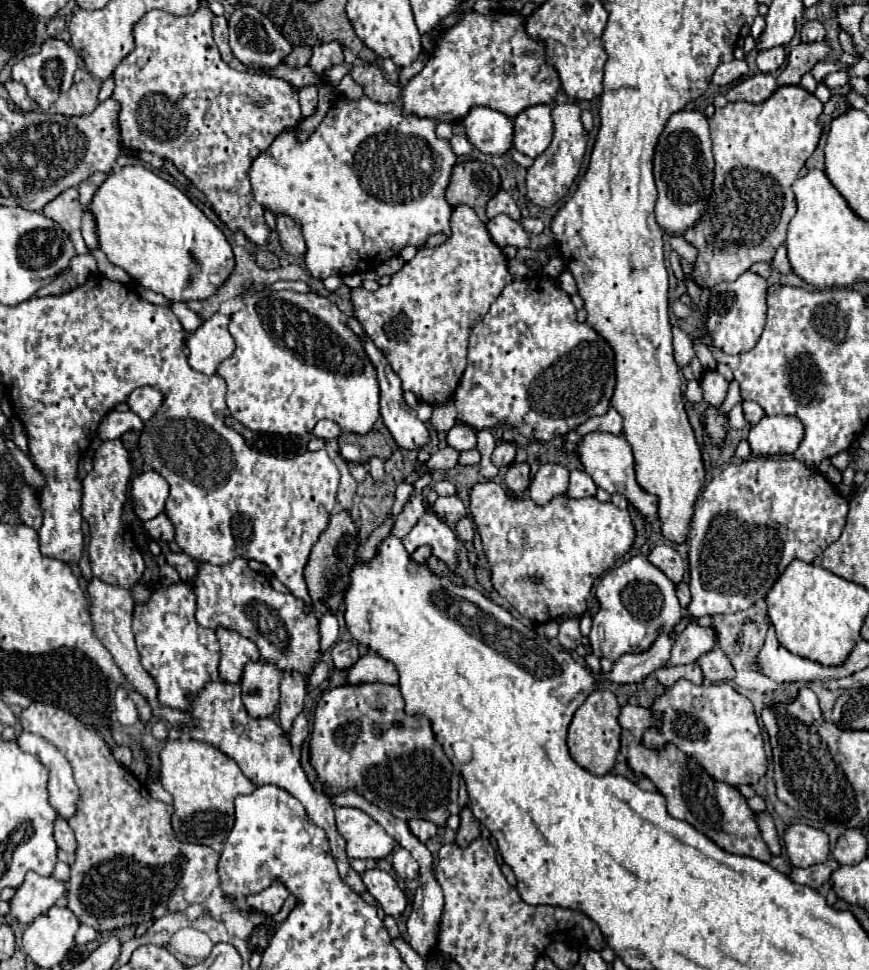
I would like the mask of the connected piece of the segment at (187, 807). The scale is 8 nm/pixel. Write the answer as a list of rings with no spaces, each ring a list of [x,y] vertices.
[[[191,738],[167,740],[159,758],[161,758],[159,782],[173,796],[175,812],[171,818],[171,826],[175,838],[205,846],[221,844],[233,828],[235,796],[251,794],[255,790],[255,784],[249,778],[245,778],[235,760],[231,760],[219,748],[207,742]]]

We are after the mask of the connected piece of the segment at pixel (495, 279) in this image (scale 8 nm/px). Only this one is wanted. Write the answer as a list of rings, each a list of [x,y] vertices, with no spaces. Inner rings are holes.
[[[455,206],[449,240],[445,240],[441,246],[419,250],[411,262],[391,276],[387,286],[381,286],[375,292],[367,292],[365,288],[351,290],[351,302],[359,324],[385,354],[393,372],[401,378],[403,390],[413,392],[419,402],[439,406],[453,398],[455,388],[463,378],[463,368],[467,368],[467,338],[471,328],[487,314],[489,306],[497,300],[503,288],[511,284],[511,280],[513,276],[509,274],[507,258],[491,240],[485,224],[471,208]]]

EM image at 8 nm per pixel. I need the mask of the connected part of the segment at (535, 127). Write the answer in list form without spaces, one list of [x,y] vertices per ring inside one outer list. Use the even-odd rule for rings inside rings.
[[[537,104],[525,108],[515,118],[515,138],[513,148],[529,158],[535,158],[547,150],[553,136],[553,120],[551,106]]]

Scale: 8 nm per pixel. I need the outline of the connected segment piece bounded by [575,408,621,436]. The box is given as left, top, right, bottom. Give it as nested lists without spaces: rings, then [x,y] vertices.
[[[609,408],[607,414],[603,414],[603,416],[593,416],[593,418],[587,420],[585,424],[581,424],[581,426],[575,430],[575,434],[577,434],[577,436],[583,436],[583,434],[595,432],[595,430],[619,434],[619,432],[621,432],[621,416],[617,414],[617,410],[615,410],[615,408]]]

